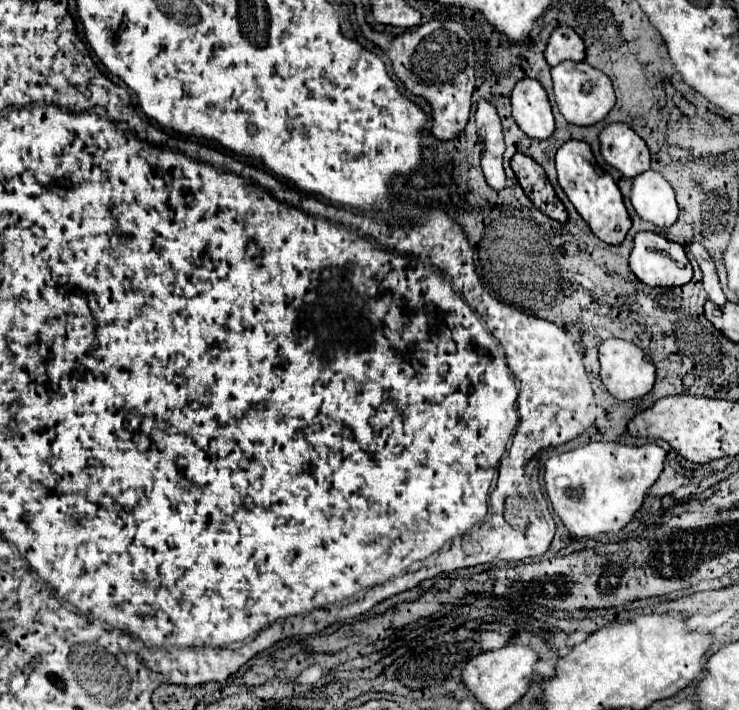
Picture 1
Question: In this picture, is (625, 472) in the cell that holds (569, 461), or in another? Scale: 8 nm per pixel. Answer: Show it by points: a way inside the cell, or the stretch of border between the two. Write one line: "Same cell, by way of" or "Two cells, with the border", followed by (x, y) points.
Same cell, by way of (599, 458)

